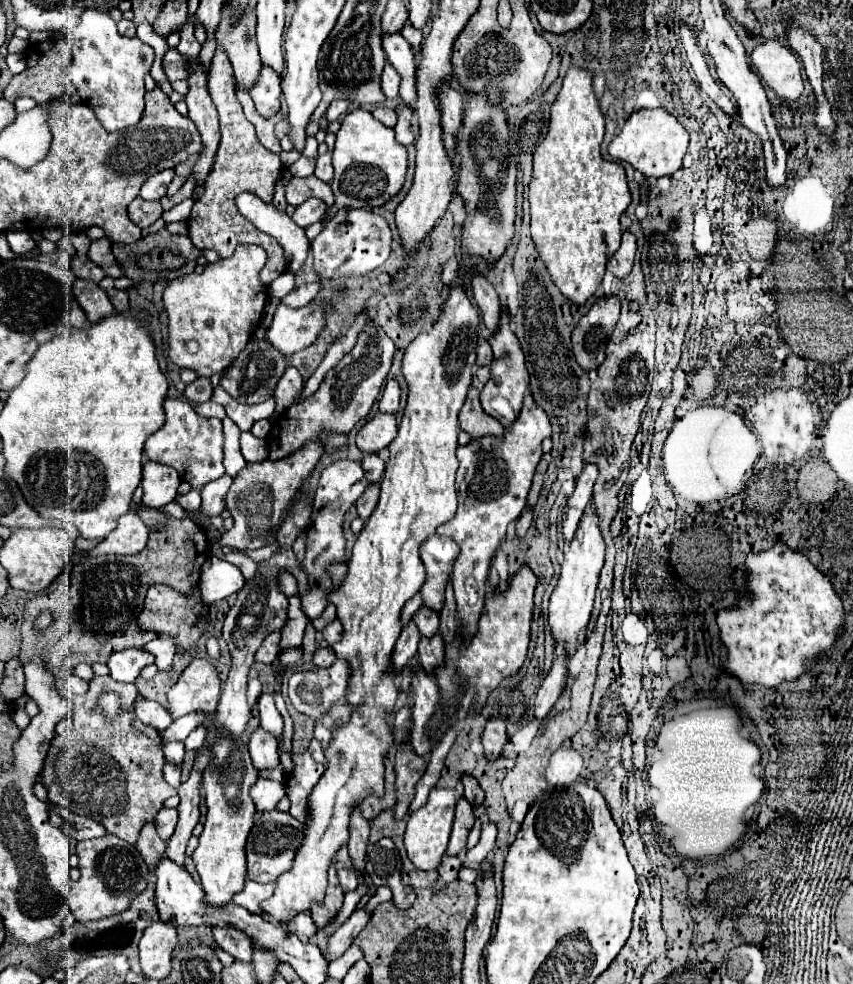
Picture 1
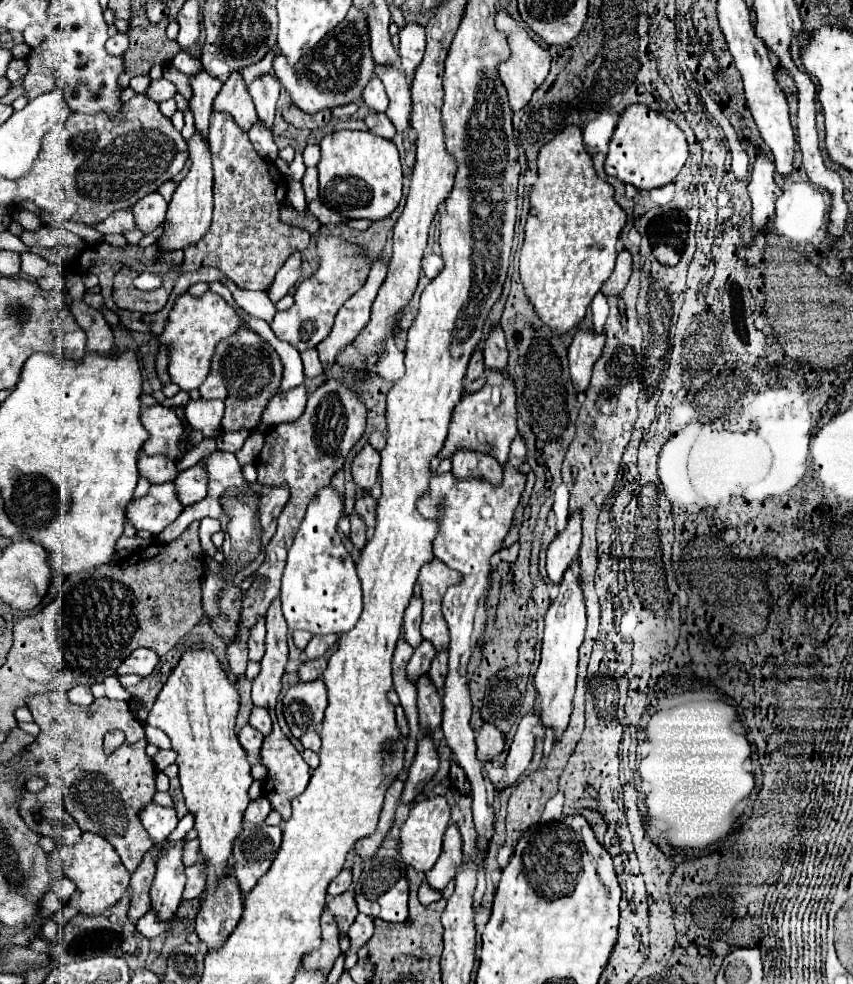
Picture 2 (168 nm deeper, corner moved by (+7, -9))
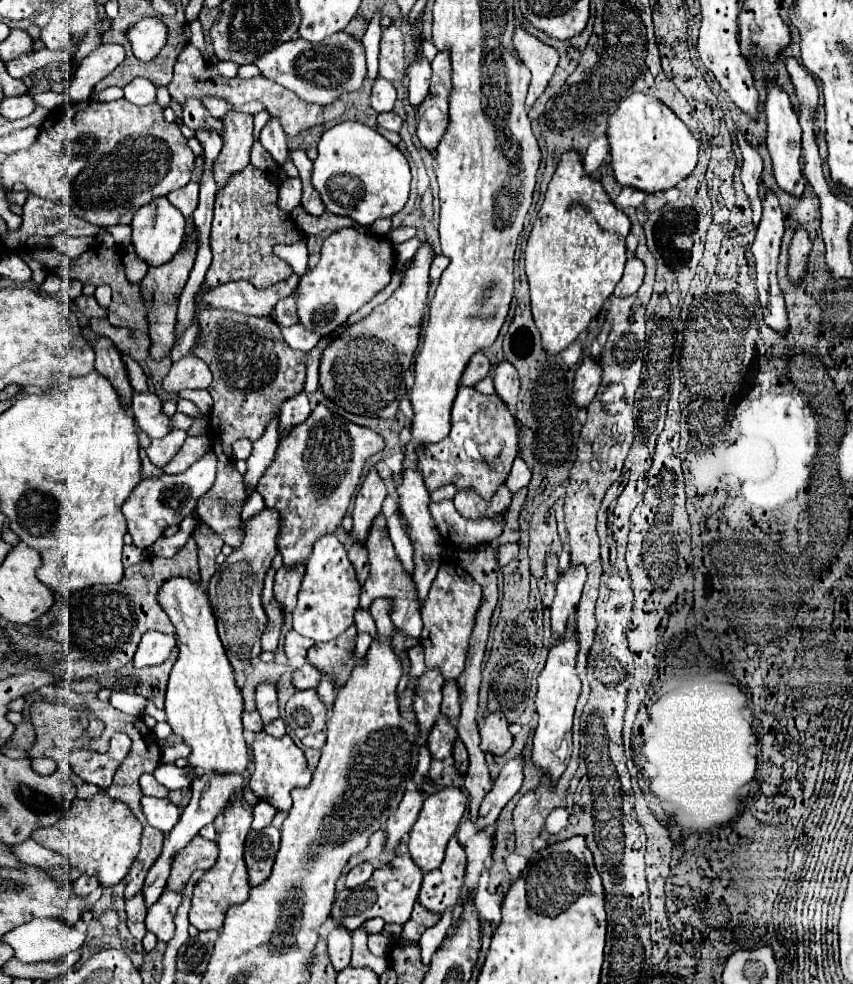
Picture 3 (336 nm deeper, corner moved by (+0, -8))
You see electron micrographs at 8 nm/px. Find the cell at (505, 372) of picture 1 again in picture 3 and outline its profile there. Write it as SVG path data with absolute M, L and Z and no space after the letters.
M461 385L451 411L451 425L451 433L443 441L421 449L419 471L423 473L427 489L435 491L441 485L453 483L457 489L473 487L483 499L491 499L493 491L505 483L511 463L517 457L517 419L513 417L511 409L505 407L505 401L501 401L495 393L467 393L467 387Z

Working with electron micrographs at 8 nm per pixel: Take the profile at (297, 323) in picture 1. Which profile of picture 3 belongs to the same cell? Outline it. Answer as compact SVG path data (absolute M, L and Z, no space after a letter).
M353 229L331 233L321 245L317 267L305 273L299 281L297 315L299 325L323 337L335 333L357 309L371 301L389 281L393 269L393 245L387 237L359 235Z

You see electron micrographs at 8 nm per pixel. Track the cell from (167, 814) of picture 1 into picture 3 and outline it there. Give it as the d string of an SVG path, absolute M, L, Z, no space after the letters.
M143 797L141 799L143 813L147 817L147 823L163 833L169 833L177 821L179 821L179 807L171 803L169 799L159 799L159 797Z

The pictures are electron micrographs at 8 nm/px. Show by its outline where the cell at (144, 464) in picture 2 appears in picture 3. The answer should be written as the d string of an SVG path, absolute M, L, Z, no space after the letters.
M173 429L165 439L153 439L147 447L147 455L155 467L165 467L171 463L175 453L181 449L187 433L181 429Z

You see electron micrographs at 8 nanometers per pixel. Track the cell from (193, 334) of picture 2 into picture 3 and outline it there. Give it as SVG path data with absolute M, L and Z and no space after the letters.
M193 349L179 359L163 379L163 389L169 393L179 393L181 389L207 389L209 385L211 371L207 363L193 353Z

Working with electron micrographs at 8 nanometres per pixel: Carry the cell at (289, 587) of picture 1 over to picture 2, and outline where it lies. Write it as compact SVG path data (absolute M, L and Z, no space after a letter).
M276 598L266 614L266 654L260 674L252 682L252 702L260 708L274 708L282 690L282 674L288 662L288 626L282 616L280 598Z

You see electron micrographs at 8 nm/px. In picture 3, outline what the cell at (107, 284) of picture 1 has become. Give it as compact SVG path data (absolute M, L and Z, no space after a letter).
M81 295L81 297L77 297L73 303L77 305L77 309L79 309L87 319L91 319L91 317L107 317L107 309L101 307L93 295L91 295L91 297Z

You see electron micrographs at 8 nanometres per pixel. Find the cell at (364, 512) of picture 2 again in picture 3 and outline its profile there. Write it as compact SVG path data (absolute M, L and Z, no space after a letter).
M379 513L377 519L373 519L373 525L371 525L371 529L367 533L367 539L365 539L365 545L367 545L367 551L369 551L371 571L369 571L367 581L361 587L361 605L367 609L373 599L385 597L385 595L389 595L389 599L397 599L397 607L393 609L393 623L395 623L395 627L405 637L419 639L421 629L423 629L423 621L421 621L421 605L417 601L417 589L413 587L411 575L405 573L401 561L397 559L397 553L393 549L389 533L387 533L387 523L385 523L385 515L383 513Z

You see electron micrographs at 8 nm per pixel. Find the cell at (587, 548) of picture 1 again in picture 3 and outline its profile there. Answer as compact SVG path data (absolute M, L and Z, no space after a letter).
M569 629L569 637L563 635L551 649L545 663L545 669L541 671L537 683L537 713L539 713L539 727L533 737L533 763L539 771L551 775L551 783L555 783L571 757L571 725L573 725L573 713L577 699L581 695L581 681L577 677L577 653L579 653L579 633L577 629Z

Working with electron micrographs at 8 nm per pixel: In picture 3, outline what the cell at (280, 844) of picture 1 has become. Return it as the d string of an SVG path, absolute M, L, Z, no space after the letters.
M273 825L261 831L249 831L245 841L245 863L249 869L251 887L263 883L271 875L271 867L275 863L275 855L279 851L281 833Z

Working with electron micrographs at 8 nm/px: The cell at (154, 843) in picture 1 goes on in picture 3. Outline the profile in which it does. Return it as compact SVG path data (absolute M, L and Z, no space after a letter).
M139 891L135 897L127 899L125 905L127 911L127 927L133 933L135 939L143 939L145 935L145 913L147 913L147 905L145 905L145 897Z

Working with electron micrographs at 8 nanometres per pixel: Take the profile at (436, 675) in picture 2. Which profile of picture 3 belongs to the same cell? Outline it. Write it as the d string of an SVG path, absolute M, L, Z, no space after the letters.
M449 679L443 685L441 713L447 715L451 721L455 721L459 717L459 687L457 687L457 681L455 679Z

